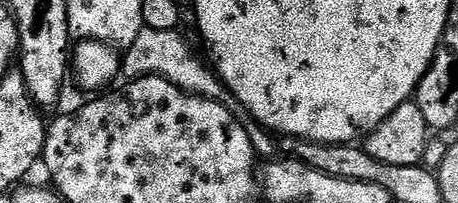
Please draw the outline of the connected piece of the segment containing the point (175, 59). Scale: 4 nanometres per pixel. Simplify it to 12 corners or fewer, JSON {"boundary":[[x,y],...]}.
{"boundary":[[143,28],[121,73],[163,78],[237,111],[230,89],[178,30]]}

